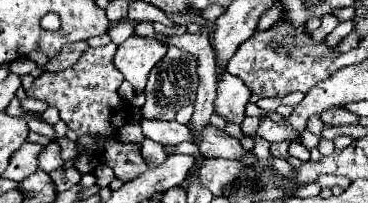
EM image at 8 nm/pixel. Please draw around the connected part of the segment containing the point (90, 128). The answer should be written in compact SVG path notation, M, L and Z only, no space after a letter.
M107 44L107 46L101 46L101 48L87 48L87 52L83 52L83 56L77 60L75 66L67 68L67 70L61 70L61 72L43 72L39 78L35 78L35 82L25 90L27 96L31 98L37 98L37 100L45 100L49 106L57 108L59 110L59 116L61 120L67 124L69 130L75 130L77 136L93 136L97 138L97 158L103 160L113 172L115 172L115 178L123 180L123 182L129 182L133 178L137 178L139 174L143 174L147 170L145 162L139 158L139 150L141 146L139 144L123 144L119 142L117 138L117 130L121 126L125 126L127 122L131 122L131 108L127 102L123 102L117 94L117 88L119 84L125 80L123 74L113 66L111 58L115 54L115 44Z

